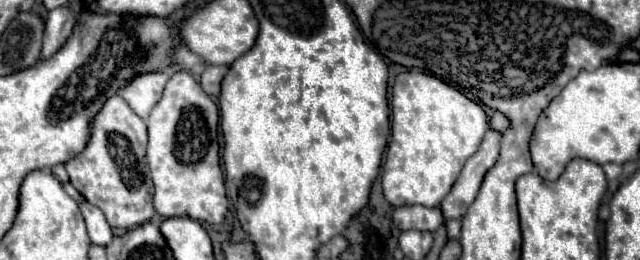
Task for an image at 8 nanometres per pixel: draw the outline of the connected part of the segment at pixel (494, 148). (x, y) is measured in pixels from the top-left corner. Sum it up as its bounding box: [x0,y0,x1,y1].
[441,129,503,219]

